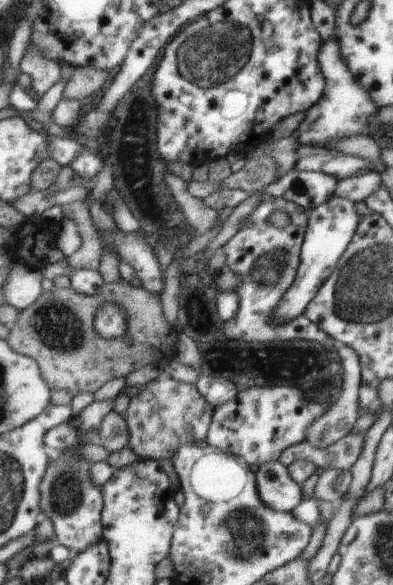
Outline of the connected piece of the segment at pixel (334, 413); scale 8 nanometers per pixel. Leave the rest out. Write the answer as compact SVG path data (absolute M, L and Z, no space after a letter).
M339 345L338 353L343 365L343 388L330 409L319 416L307 430L305 440L310 446L325 449L350 434L358 418L358 393L361 382L361 366L357 352L346 345Z

